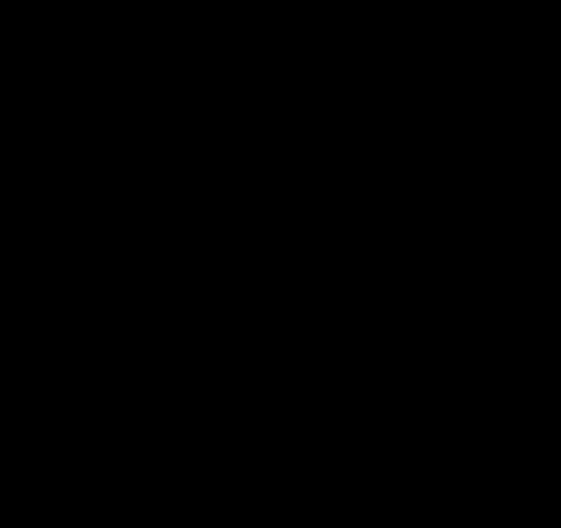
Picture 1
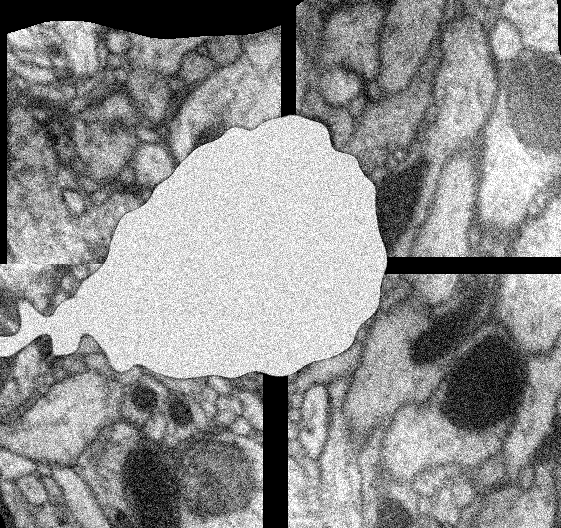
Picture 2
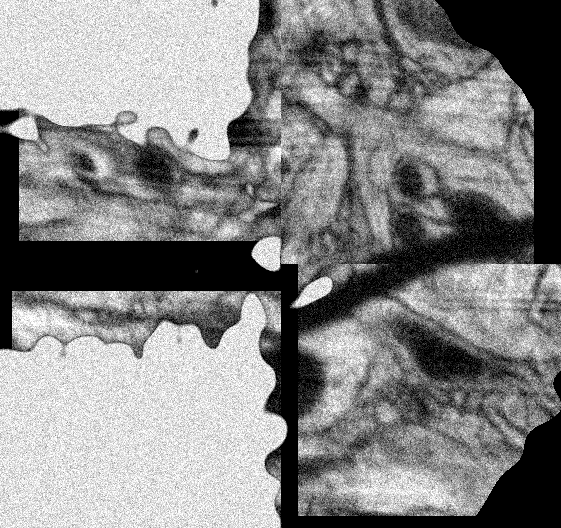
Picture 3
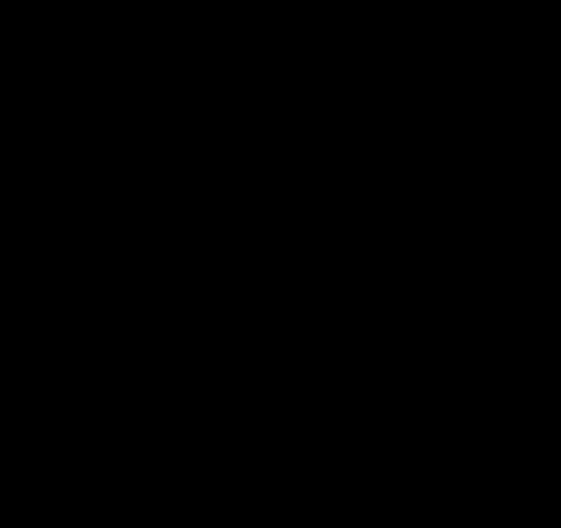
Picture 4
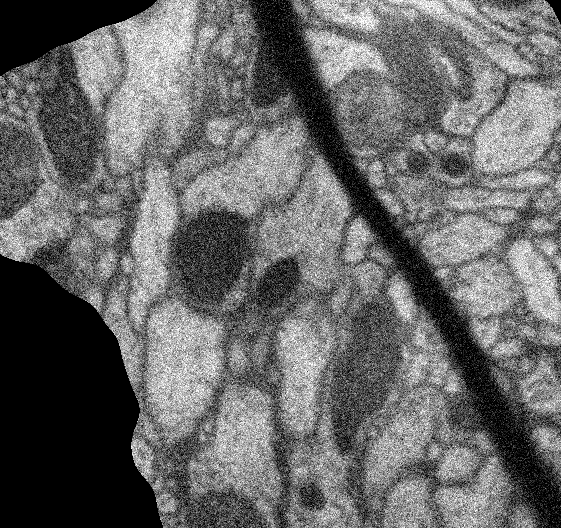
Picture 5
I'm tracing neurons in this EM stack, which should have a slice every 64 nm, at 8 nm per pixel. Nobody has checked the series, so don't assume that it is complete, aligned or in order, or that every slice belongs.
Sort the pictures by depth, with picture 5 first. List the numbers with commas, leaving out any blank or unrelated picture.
5, 2, 3

